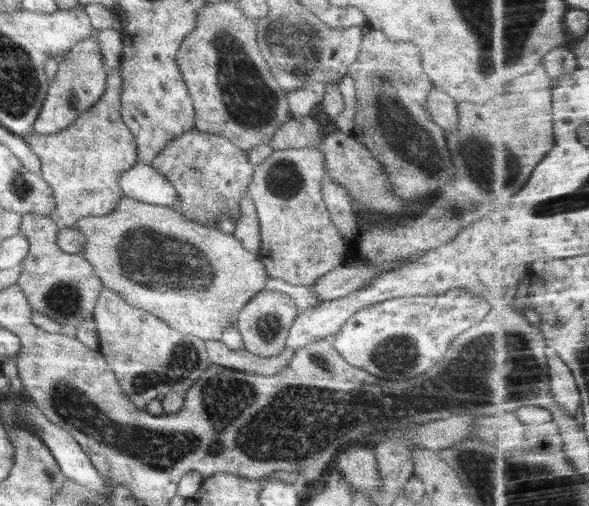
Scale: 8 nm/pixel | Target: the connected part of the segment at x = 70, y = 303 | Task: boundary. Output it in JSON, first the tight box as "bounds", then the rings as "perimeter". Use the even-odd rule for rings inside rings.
{"bounds":[16,213,103,328],"perimeter":[[[26,213],[21,217],[20,234],[28,239],[30,248],[27,258],[22,262],[22,274],[16,285],[26,295],[32,310],[78,328],[80,323],[94,316],[94,305],[103,284],[92,264],[82,254],[67,253],[60,249],[56,242],[60,227],[54,215]]]}

